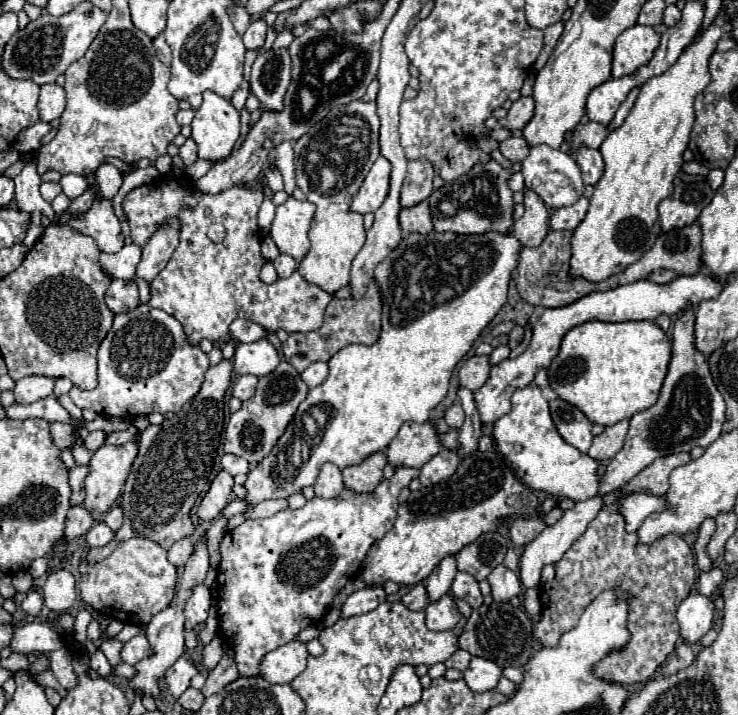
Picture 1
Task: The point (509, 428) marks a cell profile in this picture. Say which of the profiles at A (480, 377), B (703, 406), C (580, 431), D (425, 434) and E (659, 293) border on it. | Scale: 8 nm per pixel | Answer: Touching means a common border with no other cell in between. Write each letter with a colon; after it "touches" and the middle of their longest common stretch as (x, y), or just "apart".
A: apart
B: touches (600, 482)
C: touches (560, 434)
D: apart
E: touches (510, 402)

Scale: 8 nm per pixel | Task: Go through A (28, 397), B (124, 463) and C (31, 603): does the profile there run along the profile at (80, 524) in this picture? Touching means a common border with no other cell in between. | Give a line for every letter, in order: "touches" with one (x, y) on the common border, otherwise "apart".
A: apart
B: touches (89, 511)
C: apart

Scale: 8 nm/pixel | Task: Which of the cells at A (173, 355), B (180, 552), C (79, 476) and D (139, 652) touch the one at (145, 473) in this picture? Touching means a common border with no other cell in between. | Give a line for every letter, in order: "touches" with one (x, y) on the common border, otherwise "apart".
A: touches (198, 390)
B: touches (176, 541)
C: apart
D: apart

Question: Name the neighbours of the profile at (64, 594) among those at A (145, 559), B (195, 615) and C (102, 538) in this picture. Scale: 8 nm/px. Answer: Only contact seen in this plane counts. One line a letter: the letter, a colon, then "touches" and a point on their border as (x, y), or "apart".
A: touches (76, 589)
B: apart
C: apart

